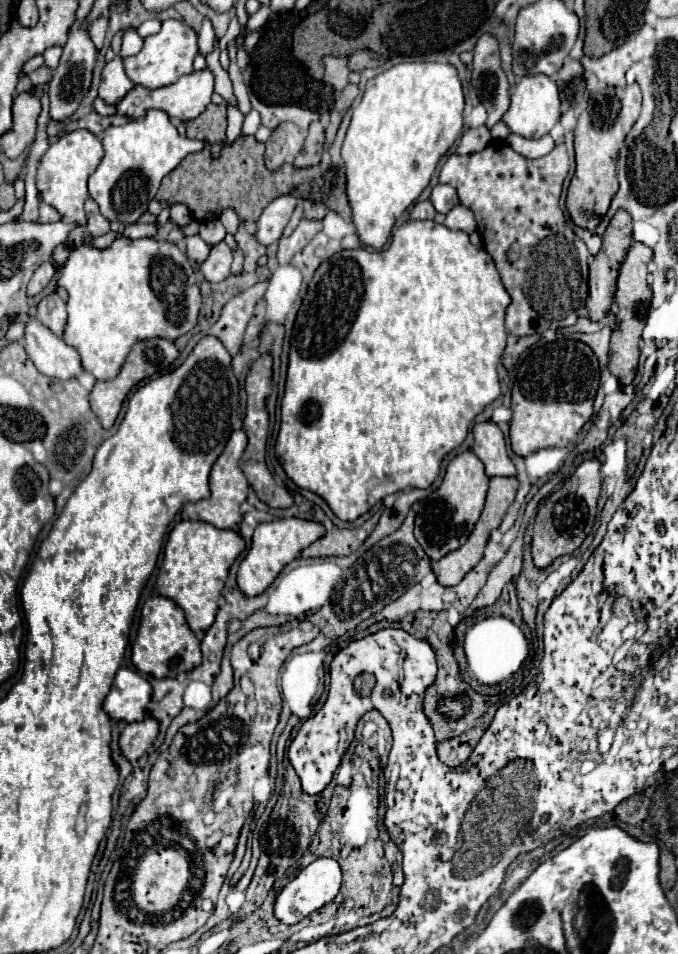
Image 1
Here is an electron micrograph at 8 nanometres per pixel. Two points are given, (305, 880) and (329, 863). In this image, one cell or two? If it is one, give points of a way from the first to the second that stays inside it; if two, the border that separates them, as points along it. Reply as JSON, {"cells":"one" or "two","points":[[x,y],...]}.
{"cells":"one","points":[[317,872]]}

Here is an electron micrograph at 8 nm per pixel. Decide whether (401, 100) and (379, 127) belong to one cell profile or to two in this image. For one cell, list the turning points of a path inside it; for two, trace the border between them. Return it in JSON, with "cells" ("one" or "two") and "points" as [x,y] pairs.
{"cells":"one","points":[[382,108]]}

